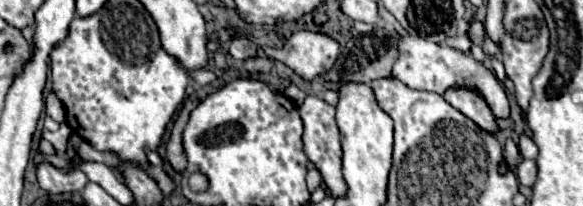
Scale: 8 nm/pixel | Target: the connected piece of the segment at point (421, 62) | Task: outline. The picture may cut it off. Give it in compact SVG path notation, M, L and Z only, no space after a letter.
M401 37L401 45L399 45L399 59L395 61L392 69L392 76L403 81L407 87L411 89L423 91L435 91L435 93L443 93L447 87L471 87L477 89L487 105L493 109L493 115L497 119L501 117L509 117L509 99L506 95L503 85L499 85L499 81L493 77L493 73L489 73L489 69L475 61L469 53L463 51L455 51L455 49L443 49L435 43L429 43L421 37Z

